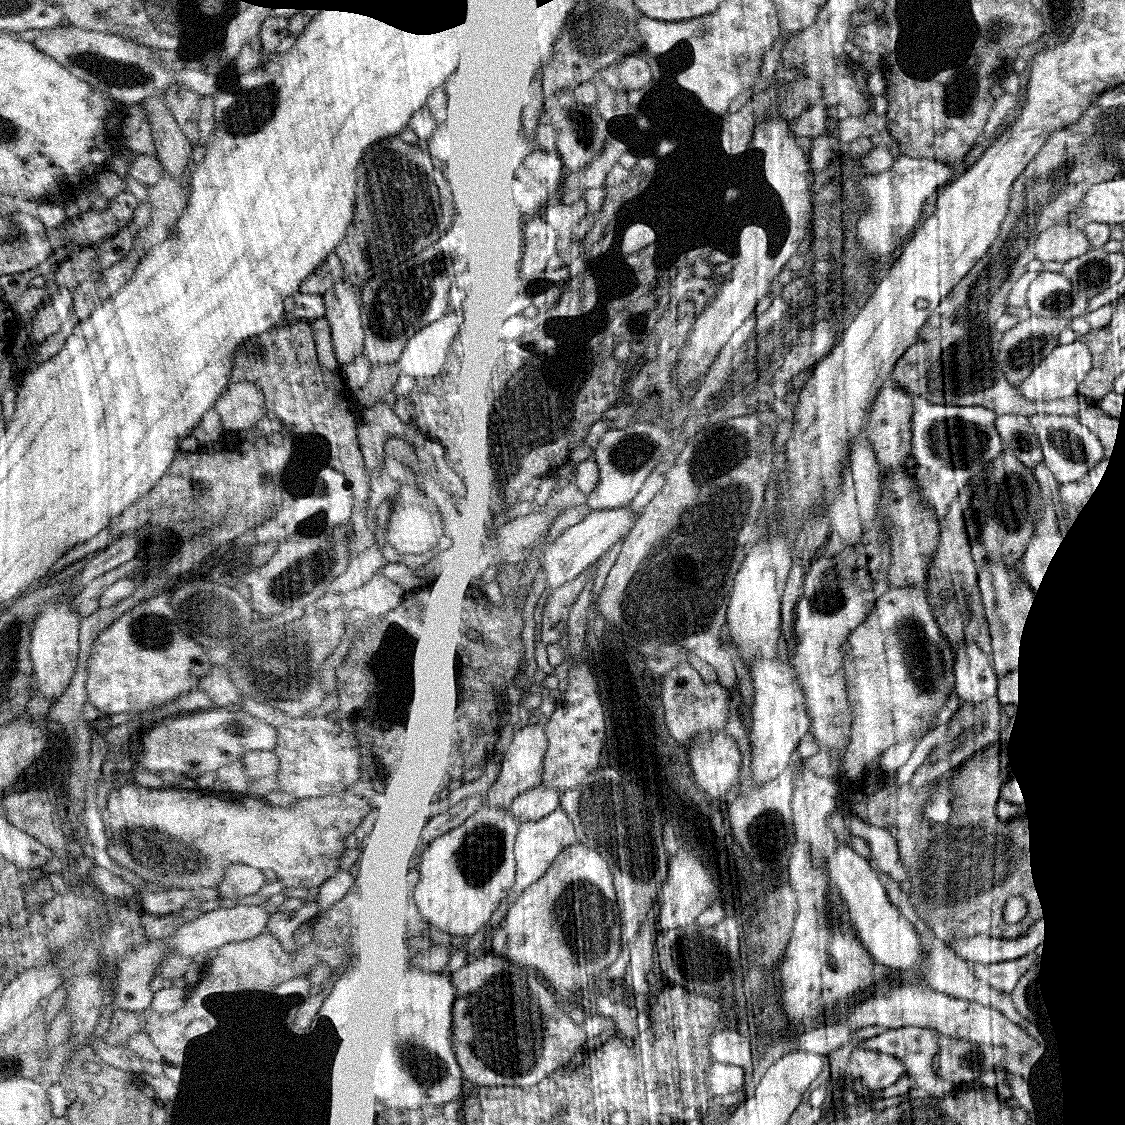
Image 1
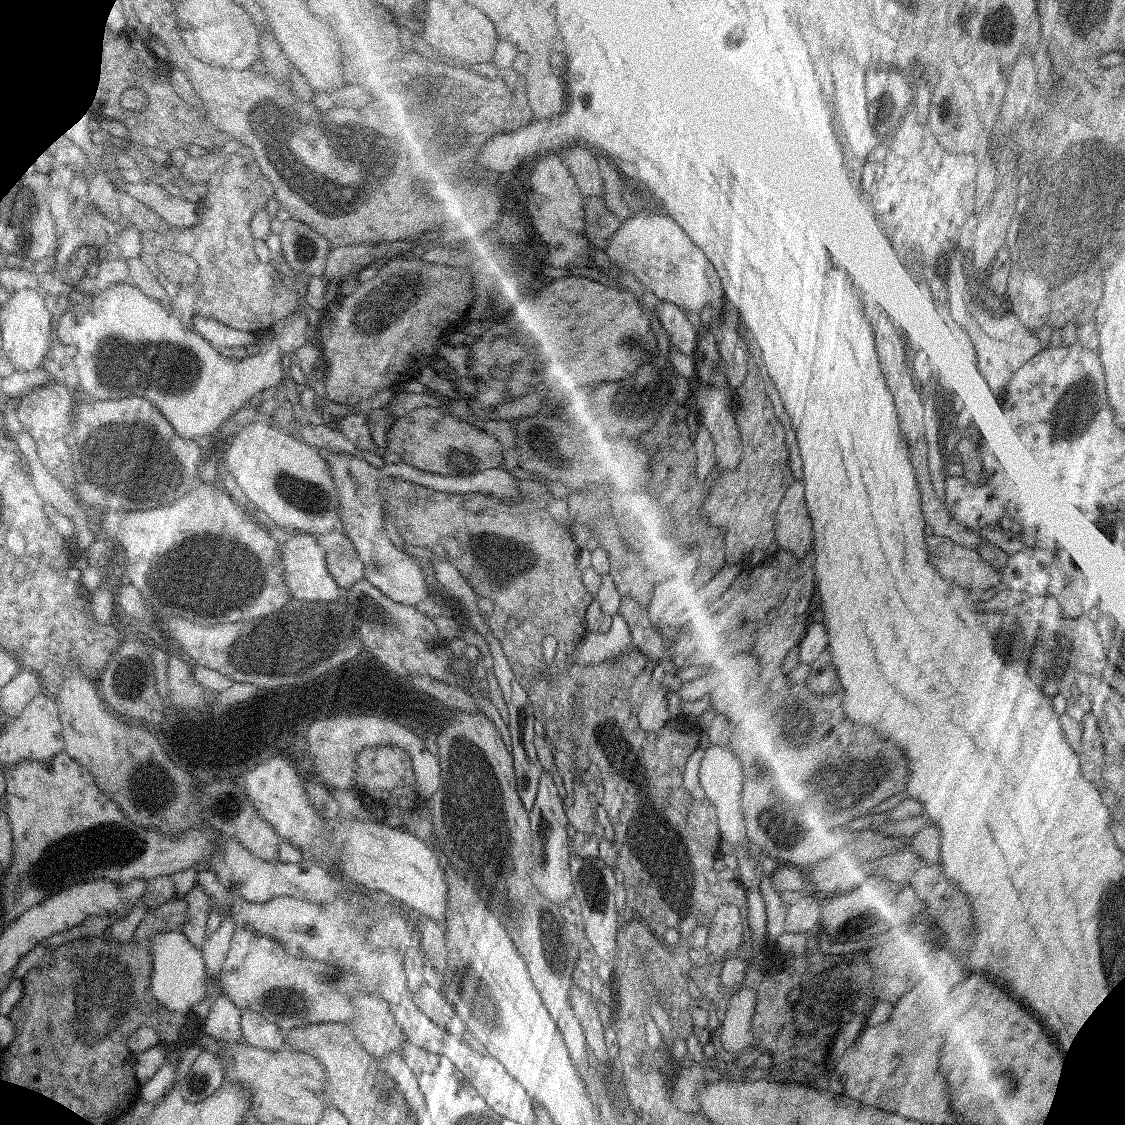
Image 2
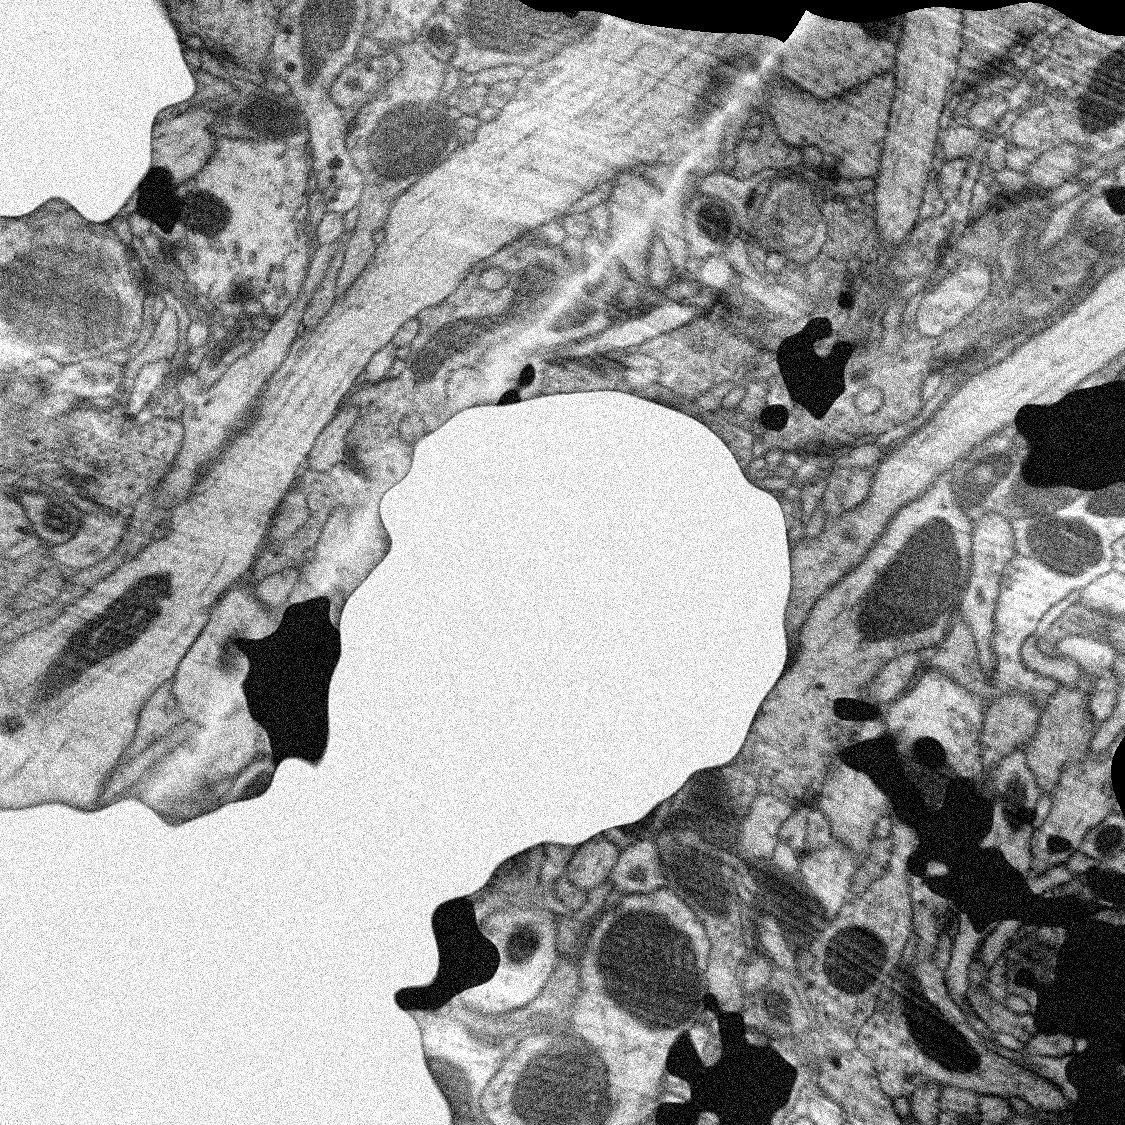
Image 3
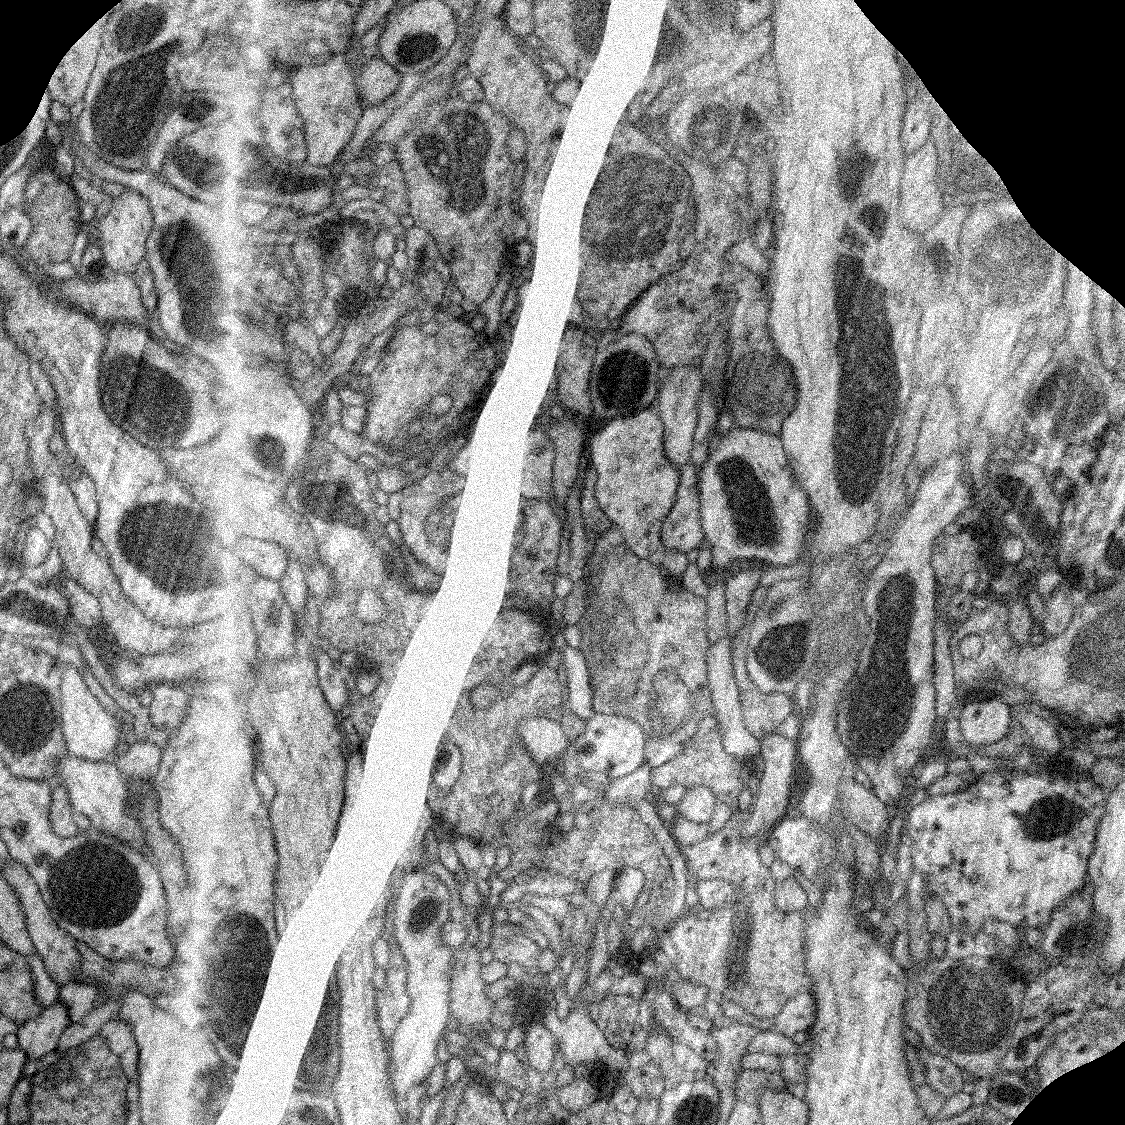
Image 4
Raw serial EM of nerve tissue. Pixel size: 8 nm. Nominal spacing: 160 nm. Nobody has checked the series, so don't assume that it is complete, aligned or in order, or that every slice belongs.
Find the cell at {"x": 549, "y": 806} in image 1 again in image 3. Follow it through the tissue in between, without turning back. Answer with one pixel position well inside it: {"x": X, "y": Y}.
{"x": 594, "y": 865}

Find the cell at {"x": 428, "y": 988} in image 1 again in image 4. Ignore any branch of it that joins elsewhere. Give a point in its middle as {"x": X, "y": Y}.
{"x": 201, "y": 282}

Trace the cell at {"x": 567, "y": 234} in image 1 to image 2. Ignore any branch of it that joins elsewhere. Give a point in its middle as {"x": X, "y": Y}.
{"x": 801, "y": 917}

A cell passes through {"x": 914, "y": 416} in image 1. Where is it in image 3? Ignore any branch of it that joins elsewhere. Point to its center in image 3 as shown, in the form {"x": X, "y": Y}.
{"x": 1057, "y": 554}

